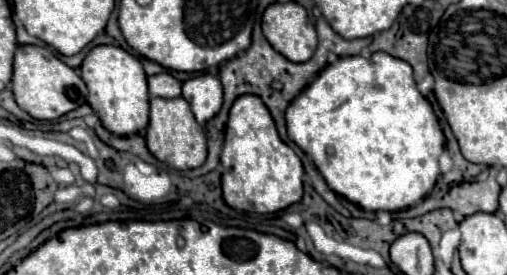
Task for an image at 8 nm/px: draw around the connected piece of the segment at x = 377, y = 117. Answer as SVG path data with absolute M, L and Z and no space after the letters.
M375 52L369 58L343 56L329 64L287 108L287 136L305 154L309 154L329 184L329 188L363 210L405 210L423 200L437 182L439 156L445 146L445 136L439 128L431 104L415 86L413 70L405 60L393 58L387 52Z

